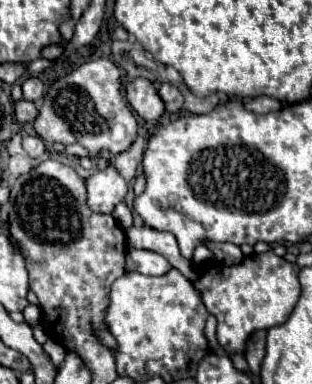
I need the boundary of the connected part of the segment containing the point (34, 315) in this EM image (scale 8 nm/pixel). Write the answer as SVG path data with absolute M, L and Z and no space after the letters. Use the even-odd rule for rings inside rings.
M28 305L22 313L24 313L24 321L26 321L30 327L34 327L34 325L38 325L38 323L40 323L42 313L40 313L40 309L38 309L36 305Z

